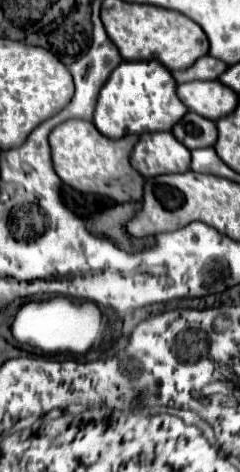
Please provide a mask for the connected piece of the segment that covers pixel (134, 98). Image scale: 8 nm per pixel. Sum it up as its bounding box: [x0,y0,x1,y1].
[94,60,188,138]

